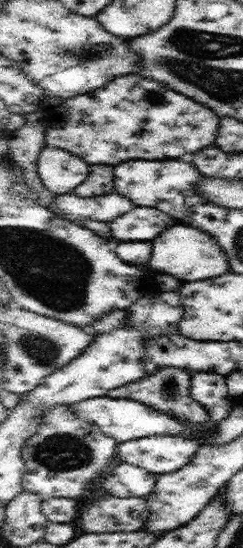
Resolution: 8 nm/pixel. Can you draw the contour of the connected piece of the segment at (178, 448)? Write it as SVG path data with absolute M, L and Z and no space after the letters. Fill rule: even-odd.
M155 435L120 443L119 459L142 466L158 476L166 475L191 464L203 443L183 435Z

